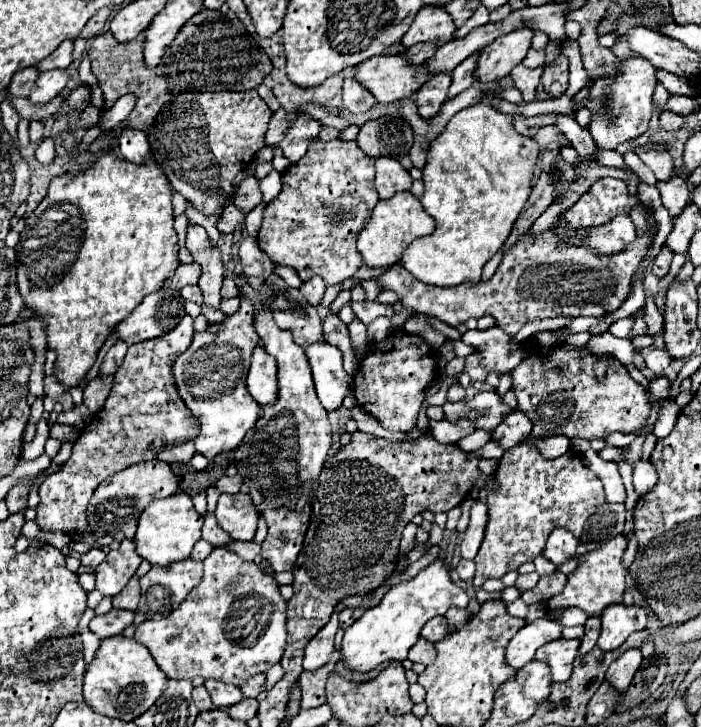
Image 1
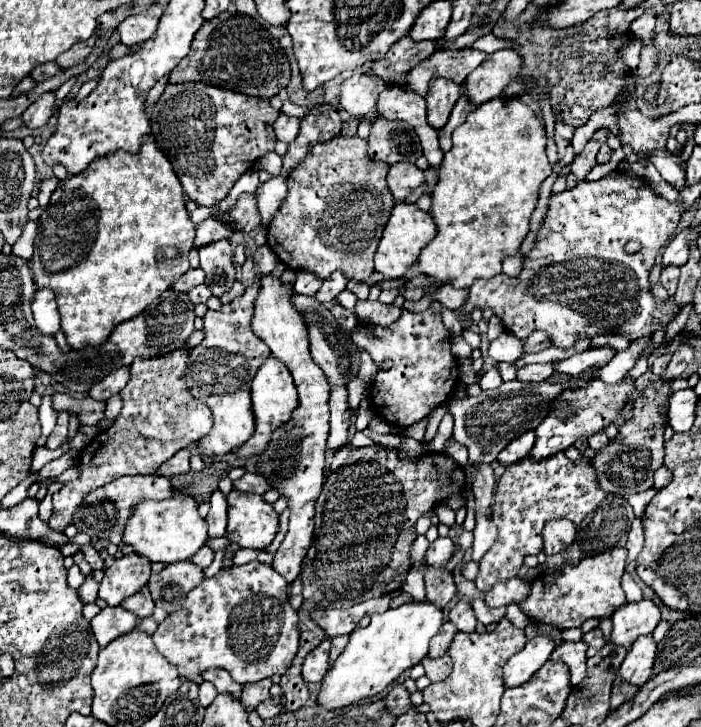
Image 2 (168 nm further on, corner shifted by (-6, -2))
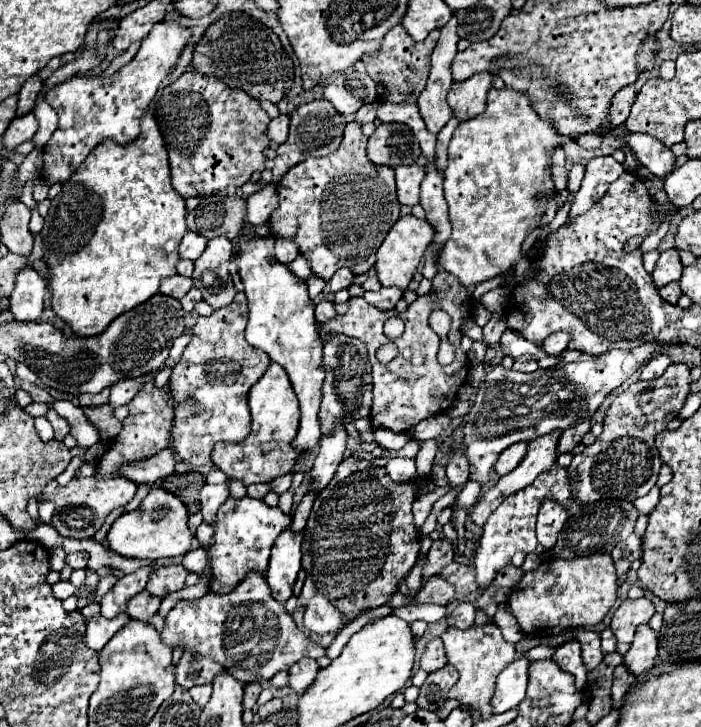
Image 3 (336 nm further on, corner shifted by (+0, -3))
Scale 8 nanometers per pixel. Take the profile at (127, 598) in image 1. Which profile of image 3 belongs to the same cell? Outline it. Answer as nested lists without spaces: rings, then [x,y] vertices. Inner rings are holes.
[[[142,591],[132,599],[132,603],[128,603],[126,613],[138,621],[150,621],[152,615],[158,613],[160,603],[162,603],[162,597],[152,597],[148,591]]]

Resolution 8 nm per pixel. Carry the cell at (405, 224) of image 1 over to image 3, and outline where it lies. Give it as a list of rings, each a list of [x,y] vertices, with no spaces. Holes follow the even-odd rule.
[[[406,215],[402,217],[394,229],[388,233],[388,237],[384,239],[384,243],[380,245],[378,253],[376,253],[376,277],[378,281],[382,283],[382,287],[398,287],[400,291],[406,291],[408,283],[412,281],[418,265],[420,265],[420,259],[426,251],[426,247],[430,245],[434,237],[434,229],[432,225],[428,225],[428,221],[424,219],[416,219],[414,215]]]

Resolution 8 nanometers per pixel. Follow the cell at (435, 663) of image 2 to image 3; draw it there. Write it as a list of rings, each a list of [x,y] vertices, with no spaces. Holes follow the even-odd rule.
[[[446,665],[444,669],[438,669],[428,675],[426,683],[420,687],[420,695],[416,699],[416,705],[420,709],[438,711],[440,703],[448,701],[448,691],[456,685],[458,673],[452,665]]]

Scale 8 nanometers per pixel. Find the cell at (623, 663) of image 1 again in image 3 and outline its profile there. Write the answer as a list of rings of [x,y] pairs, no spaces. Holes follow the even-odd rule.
[[[640,625],[634,635],[634,643],[624,655],[624,665],[638,677],[644,675],[658,657],[658,633],[650,625]]]

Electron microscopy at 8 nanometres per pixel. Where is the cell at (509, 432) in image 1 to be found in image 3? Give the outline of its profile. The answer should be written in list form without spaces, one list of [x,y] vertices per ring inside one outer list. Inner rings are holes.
[[[520,441],[520,443],[514,443],[510,445],[508,449],[504,449],[504,453],[500,453],[498,461],[496,461],[496,473],[502,477],[506,473],[510,473],[512,469],[516,469],[516,465],[520,465],[520,461],[524,459],[526,455],[526,443]]]

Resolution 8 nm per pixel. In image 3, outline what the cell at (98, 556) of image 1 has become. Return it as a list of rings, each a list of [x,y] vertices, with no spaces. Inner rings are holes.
[[[70,553],[66,555],[66,565],[72,569],[84,569],[88,563],[88,553]]]

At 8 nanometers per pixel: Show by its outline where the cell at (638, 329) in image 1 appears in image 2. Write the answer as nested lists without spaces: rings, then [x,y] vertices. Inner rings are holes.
[[[620,334],[597,335],[591,339],[589,348],[596,346],[612,346],[617,352],[626,349],[631,341]]]

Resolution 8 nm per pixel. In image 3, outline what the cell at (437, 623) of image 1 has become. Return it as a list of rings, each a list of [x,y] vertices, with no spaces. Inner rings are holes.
[[[440,637],[430,639],[428,647],[424,649],[424,653],[420,657],[420,663],[418,663],[420,669],[424,669],[426,673],[432,673],[432,671],[442,669],[446,663],[448,663],[448,659],[446,659],[446,651],[444,651],[442,639]]]

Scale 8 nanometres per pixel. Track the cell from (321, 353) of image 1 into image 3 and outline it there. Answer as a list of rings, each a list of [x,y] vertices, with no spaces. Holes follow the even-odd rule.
[[[342,425],[336,427],[334,433],[324,435],[320,439],[320,453],[318,453],[314,467],[310,471],[310,479],[312,479],[310,491],[314,495],[318,495],[330,483],[330,479],[334,477],[340,461],[344,459],[346,439],[348,439],[348,435],[346,435],[346,429]]]

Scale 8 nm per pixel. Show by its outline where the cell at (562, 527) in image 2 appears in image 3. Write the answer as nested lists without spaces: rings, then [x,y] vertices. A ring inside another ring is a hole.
[[[546,497],[542,501],[542,507],[538,511],[538,523],[536,523],[536,535],[538,541],[544,549],[552,549],[560,529],[564,527],[566,521],[566,509],[562,505],[558,505],[552,497]]]

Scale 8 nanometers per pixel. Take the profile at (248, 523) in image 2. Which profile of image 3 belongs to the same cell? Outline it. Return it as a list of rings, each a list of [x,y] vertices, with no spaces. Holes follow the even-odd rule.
[[[228,497],[228,501],[218,509],[216,519],[212,523],[214,537],[208,545],[202,545],[208,551],[210,565],[212,565],[212,579],[210,579],[210,591],[212,593],[230,593],[234,587],[244,581],[244,577],[252,571],[266,573],[270,549],[276,541],[276,537],[292,525],[292,515],[282,513],[280,507],[270,507],[260,499],[244,497],[234,499]]]

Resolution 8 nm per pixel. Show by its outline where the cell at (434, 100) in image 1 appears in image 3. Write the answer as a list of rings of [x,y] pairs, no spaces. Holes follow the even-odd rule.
[[[452,15],[448,25],[442,27],[442,35],[438,39],[434,53],[432,53],[430,79],[418,99],[418,109],[422,113],[422,119],[434,135],[452,117],[452,109],[446,103],[446,95],[452,85],[452,61],[456,55],[456,43],[458,43],[456,17]]]

